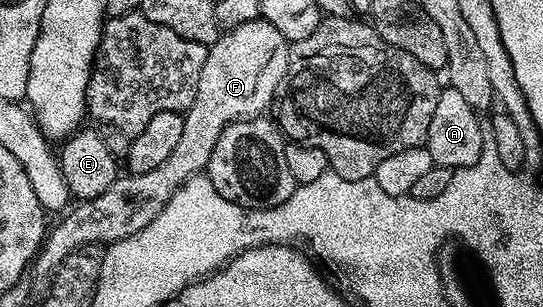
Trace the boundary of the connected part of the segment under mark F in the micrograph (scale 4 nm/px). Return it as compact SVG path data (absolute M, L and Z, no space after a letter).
M262 18L218 34L207 50L207 61L203 61L195 101L184 112L183 137L179 137L175 153L171 153L171 157L167 157L159 169L138 175L122 174L113 182L111 189L107 189L107 193L99 193L99 197L78 202L77 208L74 206L61 217L66 219L59 220L54 227L52 224L41 250L37 252L37 258L31 264L31 271L51 277L73 252L92 248L92 243L117 243L143 230L165 208L178 187L208 168L211 149L215 149L215 141L219 141L219 133L223 133L228 123L234 119L260 116L268 112L265 111L268 107L270 110L283 81L283 73L287 73L290 46L283 33Z

